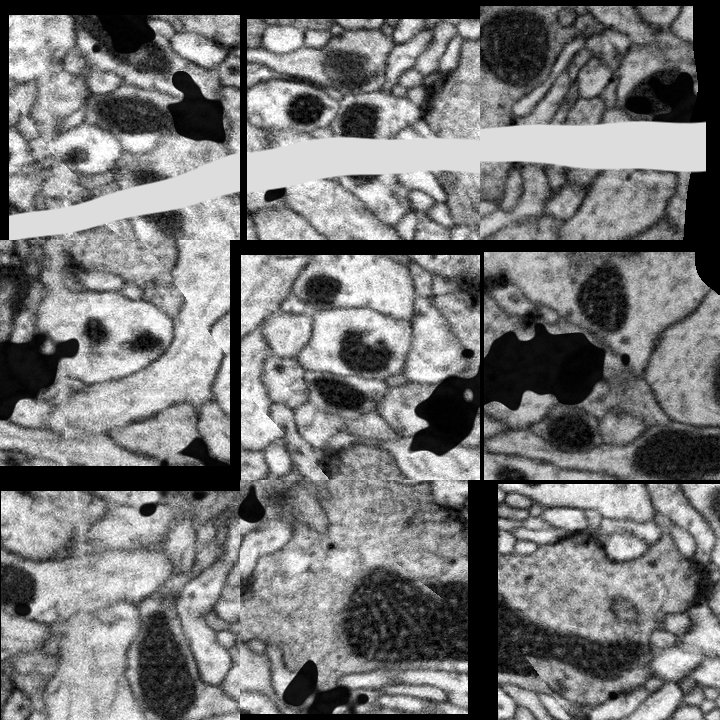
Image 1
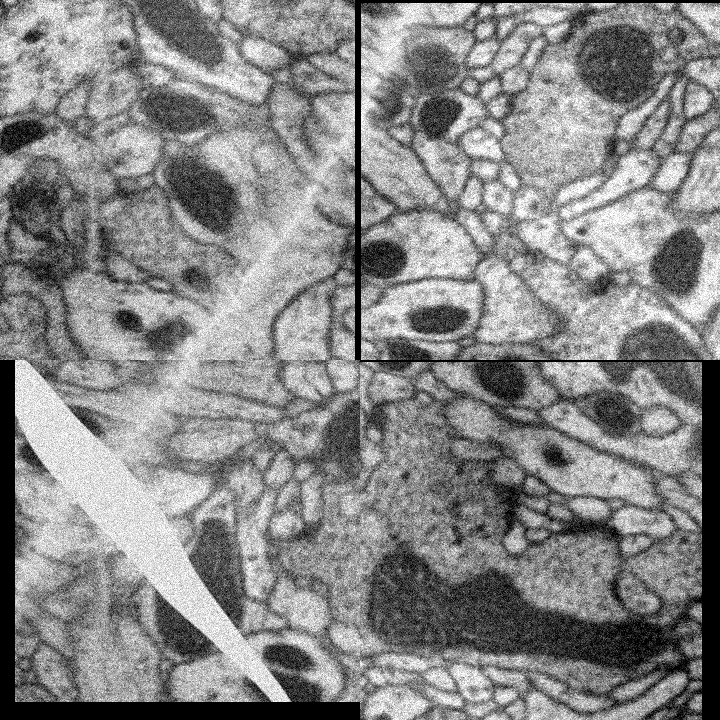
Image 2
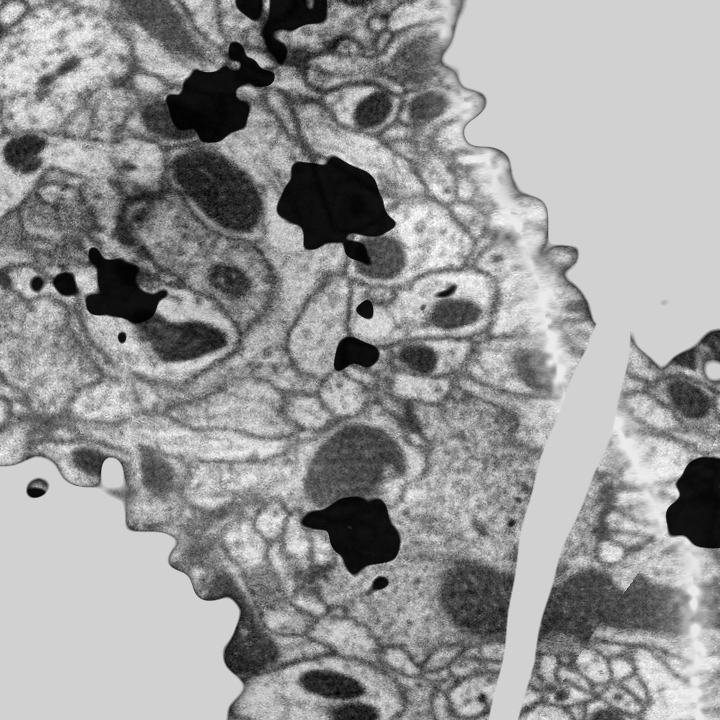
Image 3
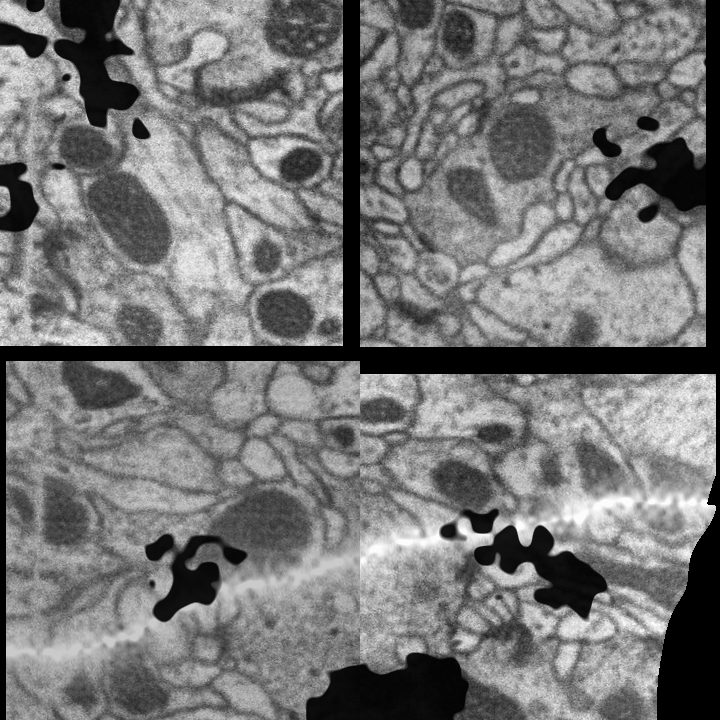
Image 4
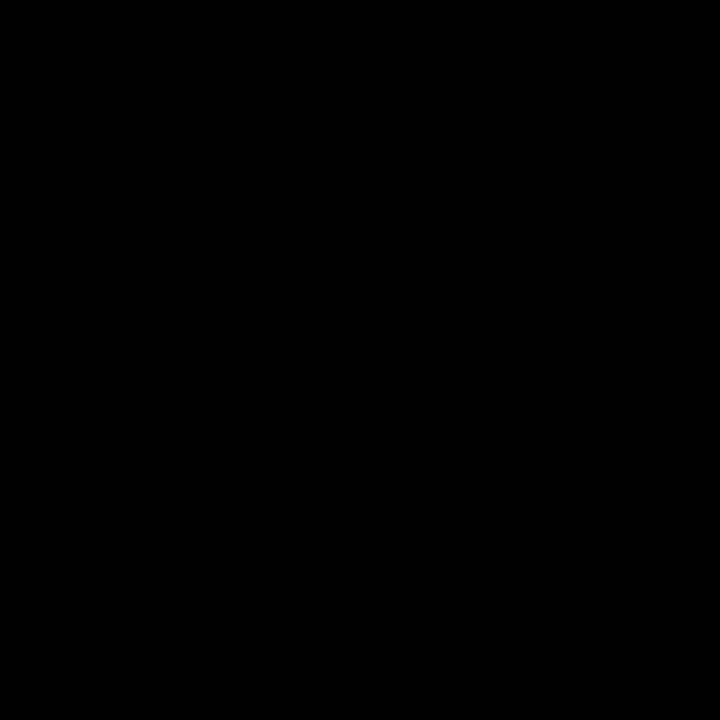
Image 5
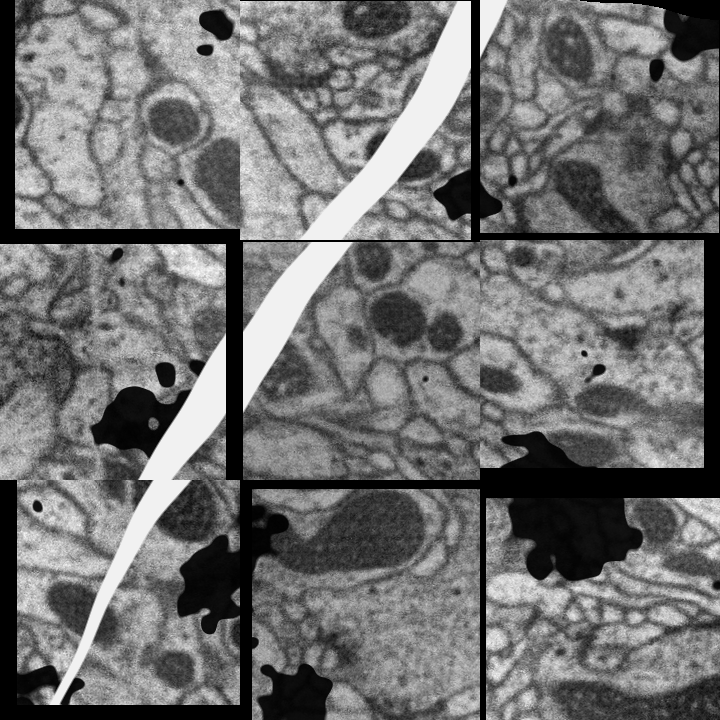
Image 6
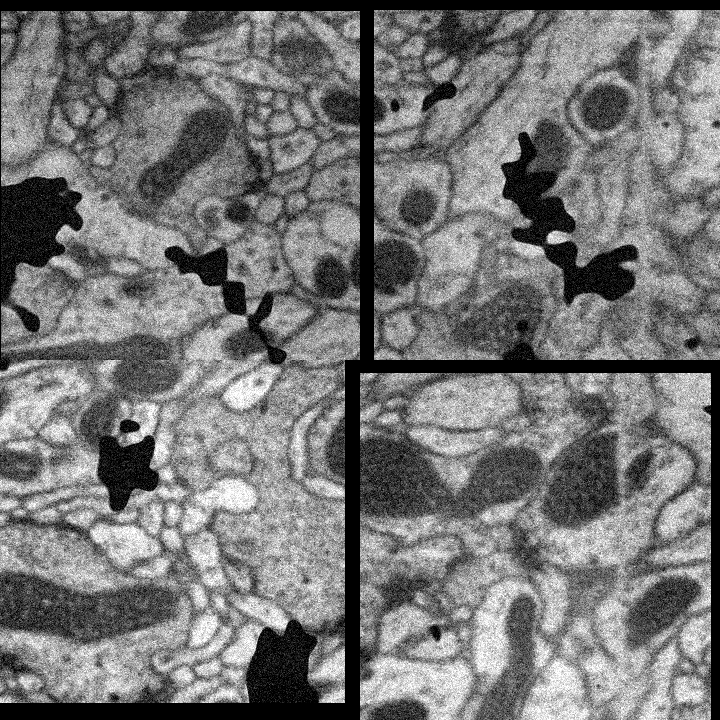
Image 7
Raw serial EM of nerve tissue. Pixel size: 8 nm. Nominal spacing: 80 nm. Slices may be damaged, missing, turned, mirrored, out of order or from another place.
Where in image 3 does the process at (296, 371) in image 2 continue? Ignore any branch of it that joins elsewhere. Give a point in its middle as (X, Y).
(309, 412)

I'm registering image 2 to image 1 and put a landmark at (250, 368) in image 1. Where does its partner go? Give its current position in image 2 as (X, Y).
(306, 330)

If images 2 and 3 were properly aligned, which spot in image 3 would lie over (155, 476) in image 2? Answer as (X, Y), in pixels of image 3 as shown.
(154, 526)

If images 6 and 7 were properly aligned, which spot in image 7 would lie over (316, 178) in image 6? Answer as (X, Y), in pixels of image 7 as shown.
(436, 145)

